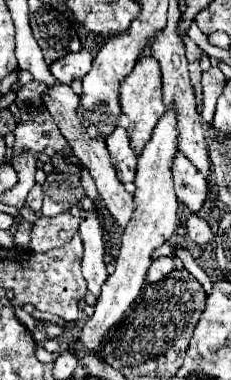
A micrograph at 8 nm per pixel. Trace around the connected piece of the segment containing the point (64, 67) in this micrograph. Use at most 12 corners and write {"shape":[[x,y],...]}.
{"shape":[[87,49],[69,53],[49,65],[51,75],[65,85],[91,69]]}

